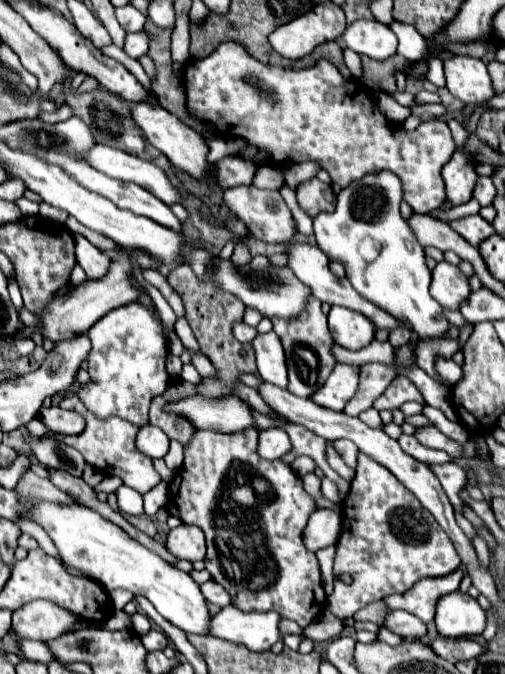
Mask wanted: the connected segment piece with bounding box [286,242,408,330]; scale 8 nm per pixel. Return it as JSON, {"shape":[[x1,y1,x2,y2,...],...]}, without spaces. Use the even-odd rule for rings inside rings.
{"shape":[[294,242,294,244,288,246,286,256,288,256,288,264,286,264,286,266,294,272,294,276,296,276,302,284,306,284,306,286,310,288,312,296,318,298,320,302,338,304,338,306,346,306,346,308,350,308,350,310,356,310,356,312,368,316,368,318,376,324,376,328,388,328,388,330,394,330,396,326,408,328,408,324,396,320,394,316,390,316,388,312,384,312,382,308,378,308,378,306,372,304,370,300,366,300,364,296,360,296,360,294,352,288,352,284,350,284,346,278,334,276,334,274,330,272,330,258,328,258,326,252,322,252,318,246,310,246,310,244,306,244,306,242,304,242,304,244]]}

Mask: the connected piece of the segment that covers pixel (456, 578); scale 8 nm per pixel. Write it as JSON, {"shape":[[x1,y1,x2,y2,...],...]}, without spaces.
{"shape":[[454,570,454,574,444,576,444,578,426,578,426,580,420,580,412,590,404,594,388,596,384,602,390,608,406,610,428,623,434,619,435,605,440,596,458,590,460,580,462,580,460,570]]}

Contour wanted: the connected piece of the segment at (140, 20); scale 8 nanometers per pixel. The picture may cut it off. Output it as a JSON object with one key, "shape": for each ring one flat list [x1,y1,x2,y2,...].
{"shape":[[132,4,116,8,116,16,118,16,120,26,126,32,140,32,144,28,144,22,146,22,146,16,142,16,142,12,138,12]]}

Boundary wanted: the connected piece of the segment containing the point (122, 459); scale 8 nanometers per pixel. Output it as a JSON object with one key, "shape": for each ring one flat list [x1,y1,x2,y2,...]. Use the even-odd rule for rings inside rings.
{"shape":[[70,396,70,398,62,398,62,402,58,402,62,408,66,410,76,410,80,414,86,416,86,430,80,436,64,436,64,434,54,434,52,438,62,440,64,444,70,444,72,448,76,448,84,460,88,464,92,464,94,468,98,468,104,476,120,476,124,480,126,486,134,488,140,494,150,492,158,482,160,482,160,474,156,472,152,460,148,456,142,456,142,452,138,452,134,440,138,434,138,426,130,424,118,416,114,418,106,418,106,420,98,420,90,410,84,408,82,400,78,400,78,396]]}

